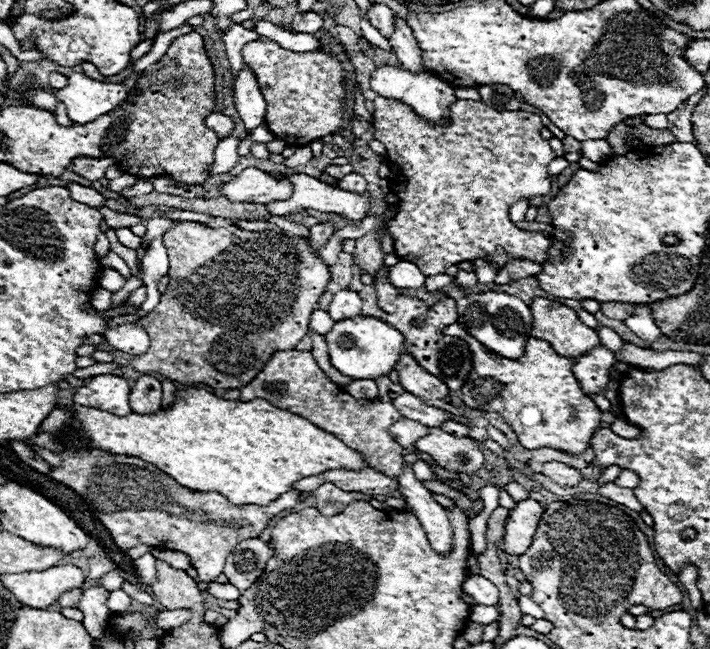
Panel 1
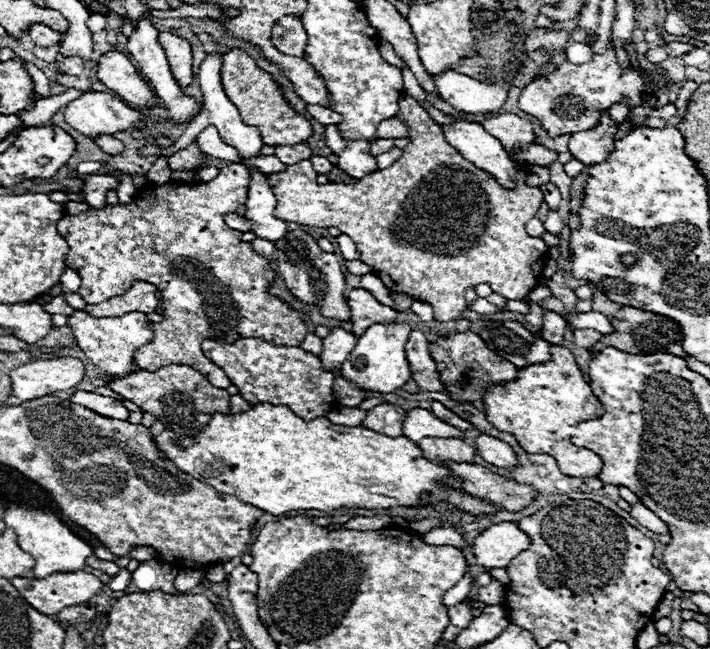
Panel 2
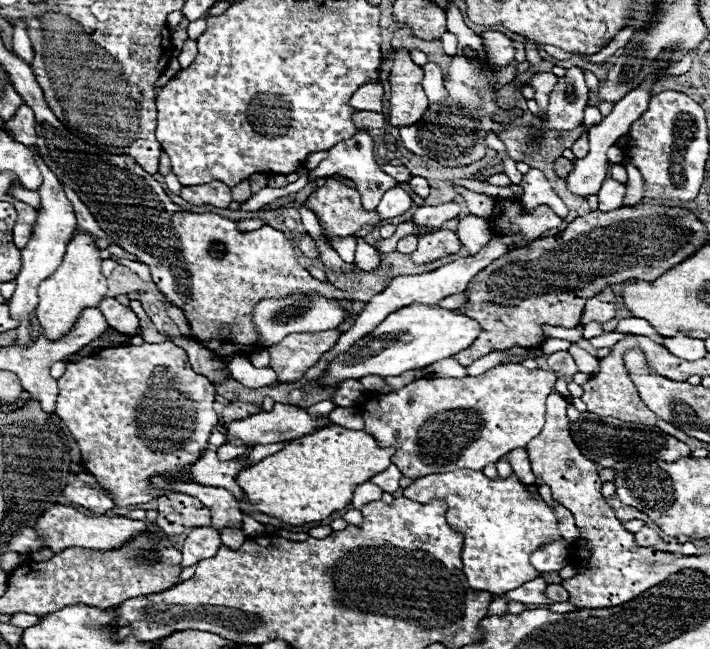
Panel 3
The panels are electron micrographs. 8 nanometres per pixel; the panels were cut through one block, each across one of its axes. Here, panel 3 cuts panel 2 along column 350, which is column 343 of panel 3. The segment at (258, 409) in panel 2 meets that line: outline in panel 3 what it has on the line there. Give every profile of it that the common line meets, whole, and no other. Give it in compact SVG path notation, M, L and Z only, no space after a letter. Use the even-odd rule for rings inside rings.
M332 424L310 436L288 442L274 456L242 470L236 482L244 490L250 510L292 526L302 526L306 522L320 522L332 512L348 506L356 486L386 470L394 452L394 448L378 448L376 440L364 430L348 430Z

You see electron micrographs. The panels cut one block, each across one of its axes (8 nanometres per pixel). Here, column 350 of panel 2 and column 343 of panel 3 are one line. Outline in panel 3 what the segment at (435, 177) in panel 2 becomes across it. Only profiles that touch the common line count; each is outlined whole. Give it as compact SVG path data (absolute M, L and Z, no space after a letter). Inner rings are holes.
M326 178L324 186L306 198L306 208L316 214L326 242L334 236L354 236L364 224L380 222L374 212L362 210L358 190L344 186L334 178Z

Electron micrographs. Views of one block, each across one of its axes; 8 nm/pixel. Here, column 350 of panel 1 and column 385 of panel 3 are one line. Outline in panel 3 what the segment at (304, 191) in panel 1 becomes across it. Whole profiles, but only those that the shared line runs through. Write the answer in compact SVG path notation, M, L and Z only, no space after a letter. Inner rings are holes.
M396 186L396 188L390 188L382 196L376 212L382 220L386 220L386 218L396 218L396 216L404 214L406 210L410 210L410 206L412 206L412 198L408 196L408 192L404 188Z

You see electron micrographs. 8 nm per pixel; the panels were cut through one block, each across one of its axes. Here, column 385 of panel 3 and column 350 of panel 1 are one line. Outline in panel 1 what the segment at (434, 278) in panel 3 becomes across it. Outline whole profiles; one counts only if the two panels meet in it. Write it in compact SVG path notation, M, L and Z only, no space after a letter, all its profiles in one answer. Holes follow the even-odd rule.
M340 290L334 294L334 300L330 302L328 314L334 322L344 318L356 318L362 314L362 300L354 290Z

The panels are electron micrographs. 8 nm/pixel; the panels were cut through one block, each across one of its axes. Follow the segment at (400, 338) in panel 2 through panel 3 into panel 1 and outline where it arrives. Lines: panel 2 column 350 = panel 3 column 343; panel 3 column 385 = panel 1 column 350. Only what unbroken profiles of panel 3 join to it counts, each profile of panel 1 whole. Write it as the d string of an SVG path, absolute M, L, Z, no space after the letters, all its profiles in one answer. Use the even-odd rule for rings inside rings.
M358 316L352 320L340 320L334 324L334 328L324 334L328 342L328 352L330 352L330 364L344 376L350 378L368 378L376 380L380 376L388 376L390 380L396 382L398 374L394 372L402 350L404 350L404 336L392 328L390 324L382 322L380 318L372 316Z

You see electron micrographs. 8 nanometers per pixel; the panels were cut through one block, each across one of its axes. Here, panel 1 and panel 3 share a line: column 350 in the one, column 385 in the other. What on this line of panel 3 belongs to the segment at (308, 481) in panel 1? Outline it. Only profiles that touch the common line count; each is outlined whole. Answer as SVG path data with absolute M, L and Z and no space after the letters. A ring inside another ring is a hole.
M392 464L388 470L384 470L382 474L376 474L370 482L374 482L376 486L380 486L384 492L396 492L398 490L398 480L402 478L402 474L400 474L400 470Z

